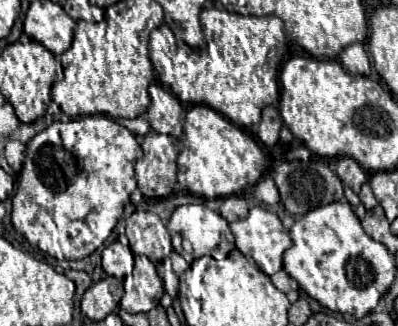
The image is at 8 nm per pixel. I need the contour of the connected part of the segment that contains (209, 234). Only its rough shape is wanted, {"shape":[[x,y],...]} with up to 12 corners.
{"shape":[[204,205],[176,207],[168,231],[188,263],[234,249],[228,221]]}

